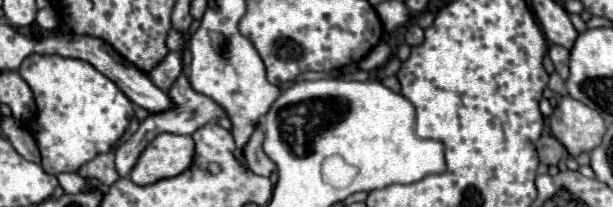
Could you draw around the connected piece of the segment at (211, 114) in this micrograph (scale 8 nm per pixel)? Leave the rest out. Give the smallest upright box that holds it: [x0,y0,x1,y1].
[116,72,224,176]

